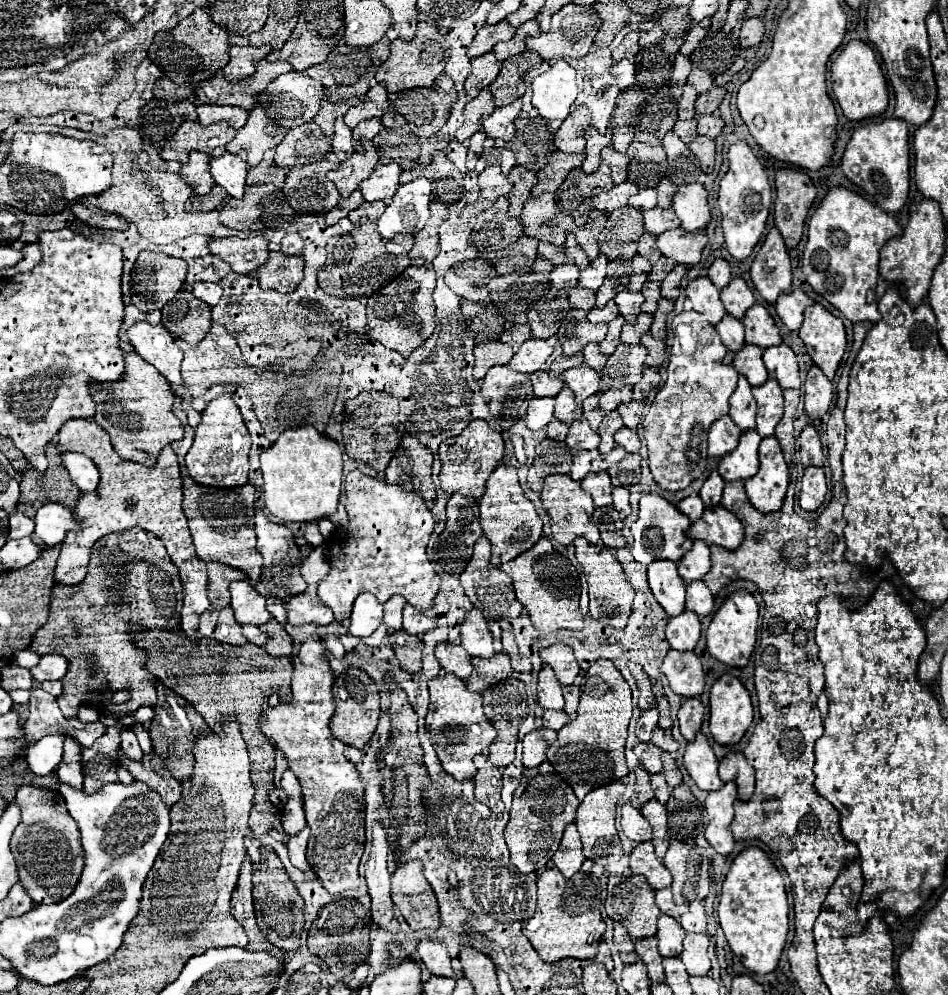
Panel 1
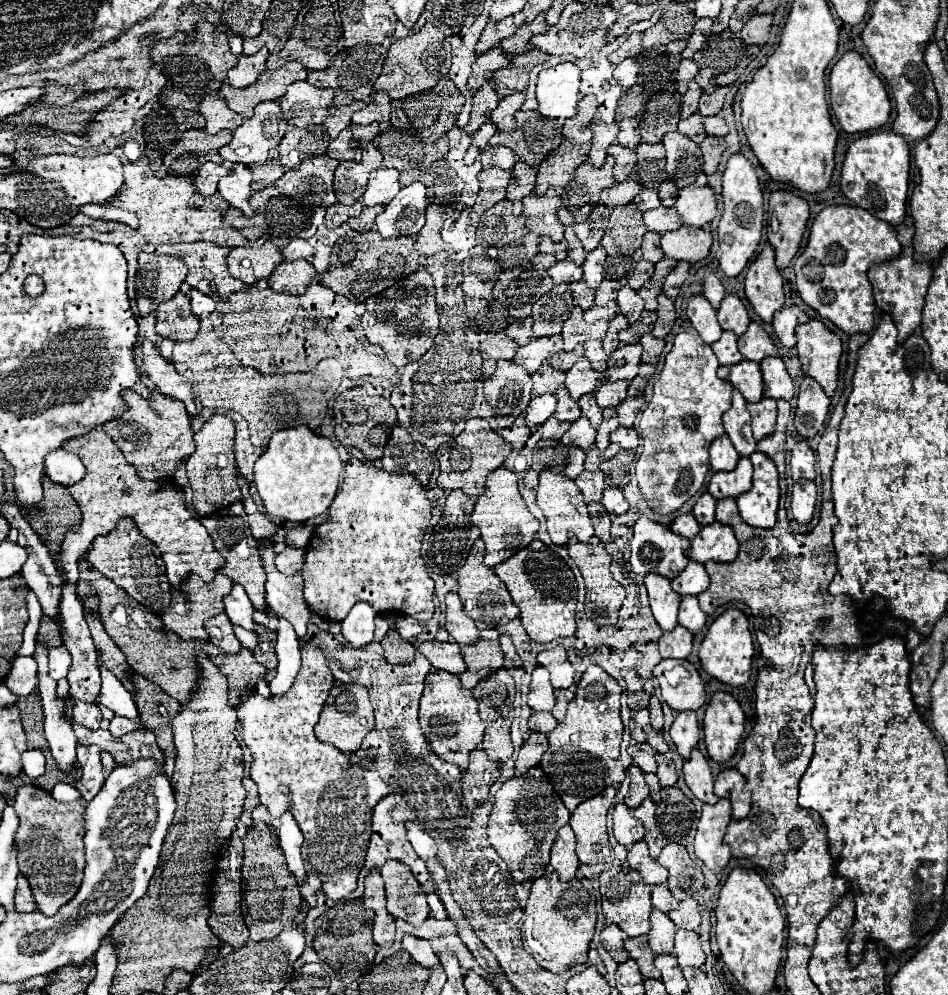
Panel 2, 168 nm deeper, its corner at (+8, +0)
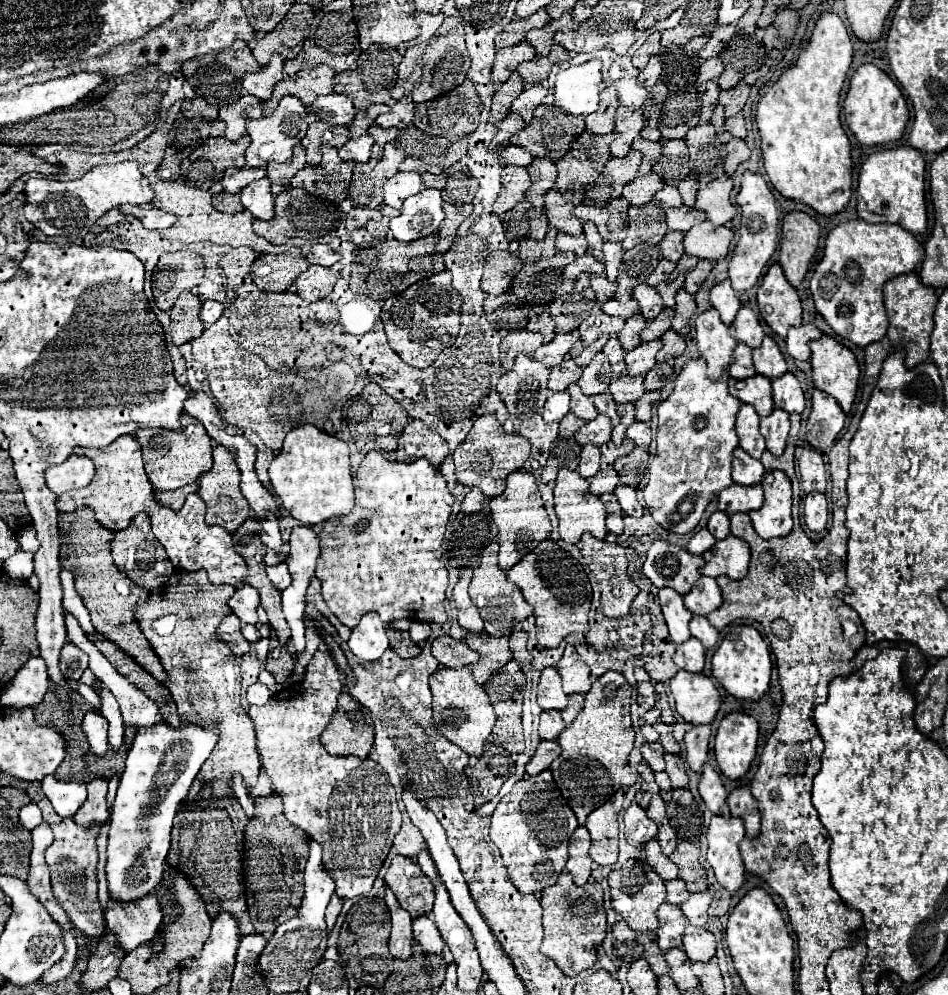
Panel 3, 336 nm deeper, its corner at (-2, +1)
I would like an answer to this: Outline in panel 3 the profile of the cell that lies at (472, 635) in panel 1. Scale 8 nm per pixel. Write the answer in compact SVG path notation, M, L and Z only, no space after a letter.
M459 580L457 586L453 588L453 600L455 600L457 612L459 612L457 622L463 630L481 634L483 632L483 620L479 616L479 610L473 606L467 588L469 588L469 580Z

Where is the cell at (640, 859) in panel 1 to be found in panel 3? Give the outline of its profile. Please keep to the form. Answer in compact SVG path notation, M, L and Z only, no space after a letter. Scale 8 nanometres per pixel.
M649 840L649 842L645 844L645 852L647 852L647 862L649 862L649 866L651 866L663 880L673 880L673 878L677 878L677 866L661 852L657 840Z

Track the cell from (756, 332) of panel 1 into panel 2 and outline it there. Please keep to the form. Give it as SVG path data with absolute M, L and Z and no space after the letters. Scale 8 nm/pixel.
M751 323L747 333L739 337L739 351L747 361L755 361L755 363L761 363L765 357L777 355L771 337L765 333L765 329L759 323Z

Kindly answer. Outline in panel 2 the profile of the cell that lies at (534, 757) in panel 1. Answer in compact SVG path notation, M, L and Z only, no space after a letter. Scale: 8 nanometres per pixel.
M533 733L529 737L529 741L521 747L521 767L519 763L515 761L515 769L519 775L525 775L531 767L539 765L543 753L547 751L547 737L541 735L541 733Z

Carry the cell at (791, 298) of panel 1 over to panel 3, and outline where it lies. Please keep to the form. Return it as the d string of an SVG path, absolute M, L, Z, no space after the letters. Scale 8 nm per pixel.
M801 324L801 326L791 326L785 342L787 342L787 350L789 356L795 360L809 360L811 352L807 342L821 338L821 330L815 324Z

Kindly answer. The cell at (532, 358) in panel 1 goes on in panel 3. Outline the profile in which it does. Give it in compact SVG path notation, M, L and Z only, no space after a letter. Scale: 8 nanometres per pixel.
M569 332L569 334L557 334L549 344L543 344L533 358L543 362L545 366L555 366L559 362L563 362L563 356L571 350L571 346L579 340L577 332Z

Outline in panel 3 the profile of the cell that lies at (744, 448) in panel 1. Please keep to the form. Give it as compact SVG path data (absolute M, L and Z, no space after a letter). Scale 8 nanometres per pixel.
M731 484L719 494L719 510L727 514L735 512L749 512L757 510L763 504L763 488L757 486L743 486L743 484Z

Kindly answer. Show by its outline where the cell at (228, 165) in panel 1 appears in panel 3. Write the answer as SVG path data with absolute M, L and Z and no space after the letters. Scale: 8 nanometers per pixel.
M261 178L257 182L251 182L245 186L241 192L241 204L259 220L271 220L275 210L273 210L273 194L269 190L269 178Z

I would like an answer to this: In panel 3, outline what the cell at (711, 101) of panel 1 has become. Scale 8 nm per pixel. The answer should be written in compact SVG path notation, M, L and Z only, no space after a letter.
M739 82L737 86L733 86L729 90L723 90L719 94L719 104L725 108L725 116L735 116L737 112L741 112L747 96L749 96L749 86L747 86L747 92L745 92L743 82Z

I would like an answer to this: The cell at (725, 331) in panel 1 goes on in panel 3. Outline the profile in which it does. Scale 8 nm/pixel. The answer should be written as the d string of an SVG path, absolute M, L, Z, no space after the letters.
M739 342L733 350L733 362L729 366L729 374L733 378L749 378L755 374L755 366L753 366L753 360L751 360L751 348L743 342Z

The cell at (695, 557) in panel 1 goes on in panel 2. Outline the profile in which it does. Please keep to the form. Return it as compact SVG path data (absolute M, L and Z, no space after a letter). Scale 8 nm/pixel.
M691 561L685 567L685 571L681 571L681 575L677 575L671 581L671 589L681 597L687 597L687 595L697 597L699 593L707 591L707 587L709 587L709 575L705 573L705 567L695 561Z

